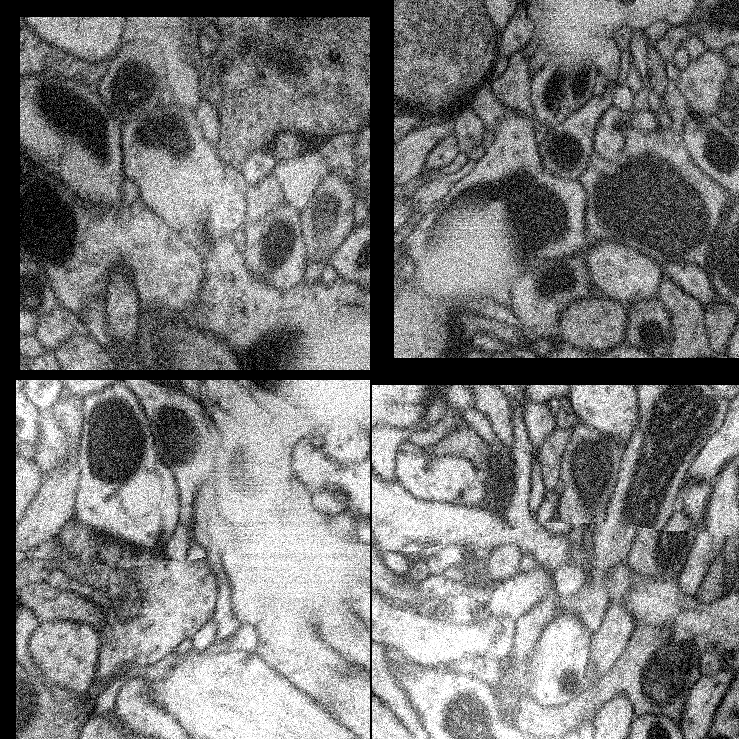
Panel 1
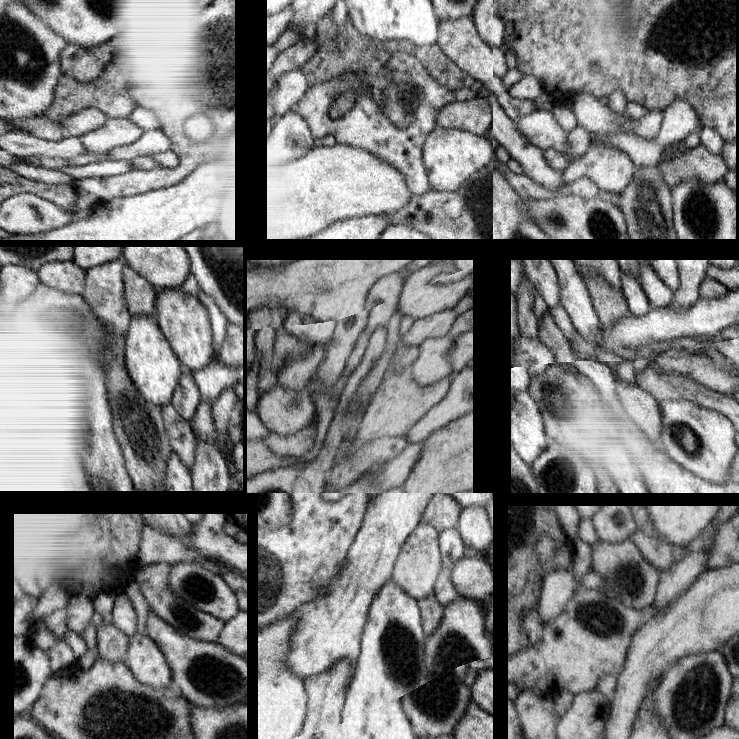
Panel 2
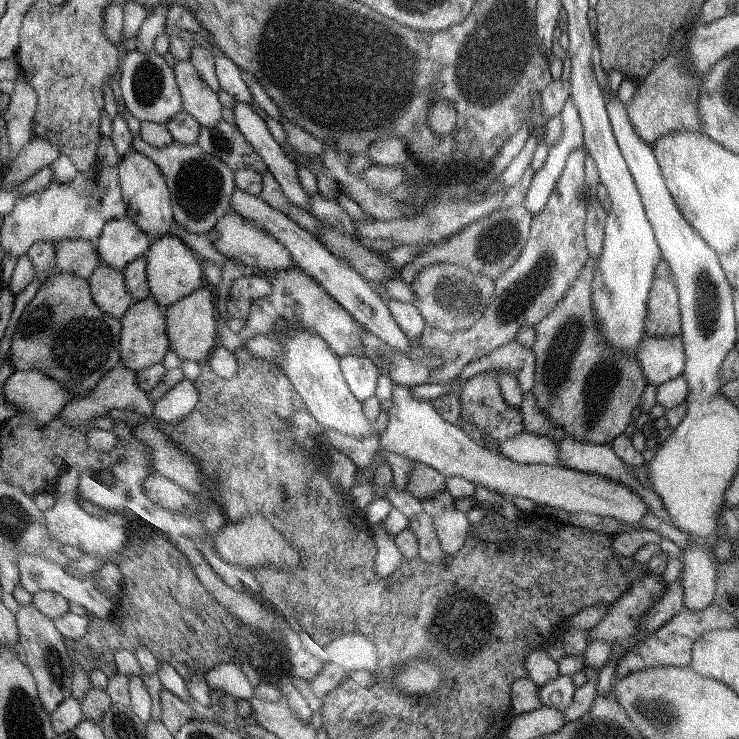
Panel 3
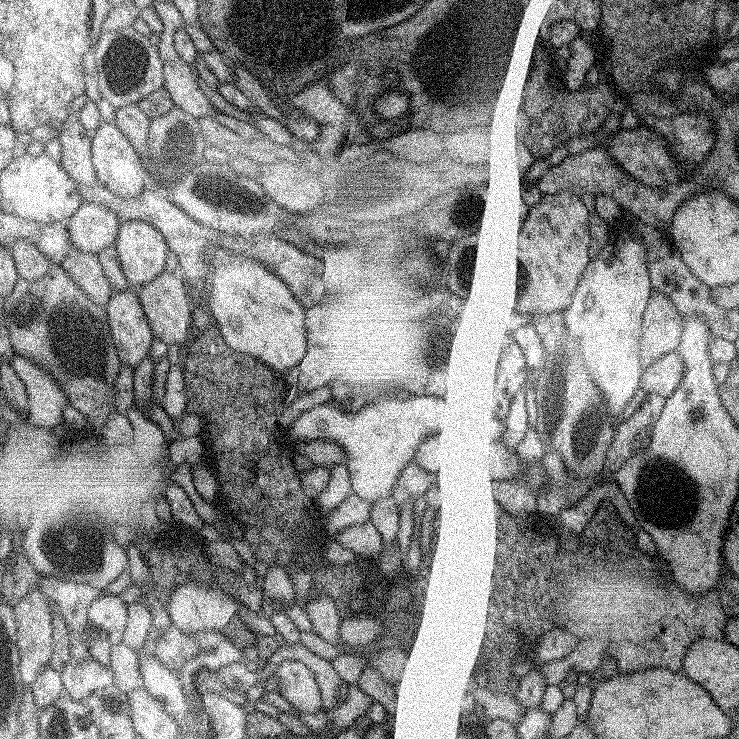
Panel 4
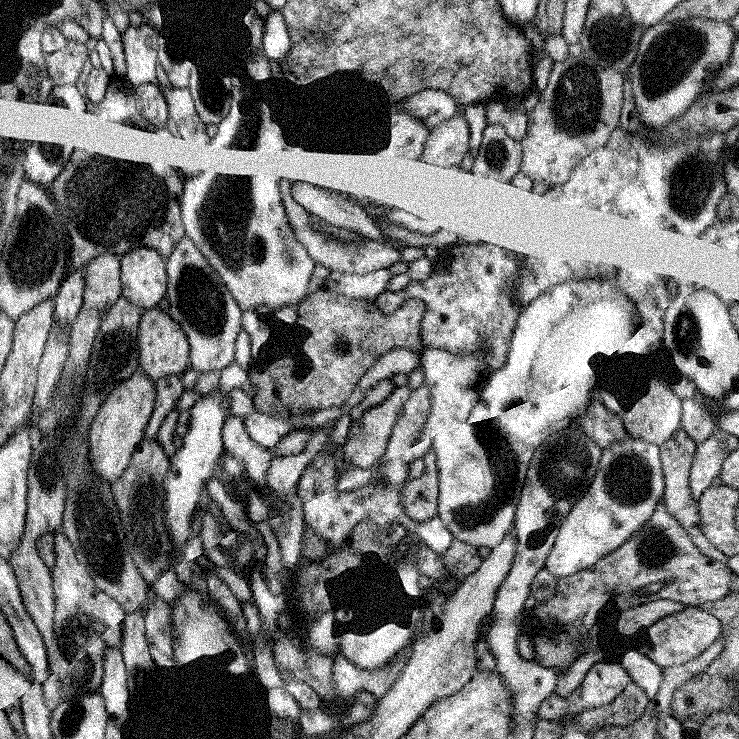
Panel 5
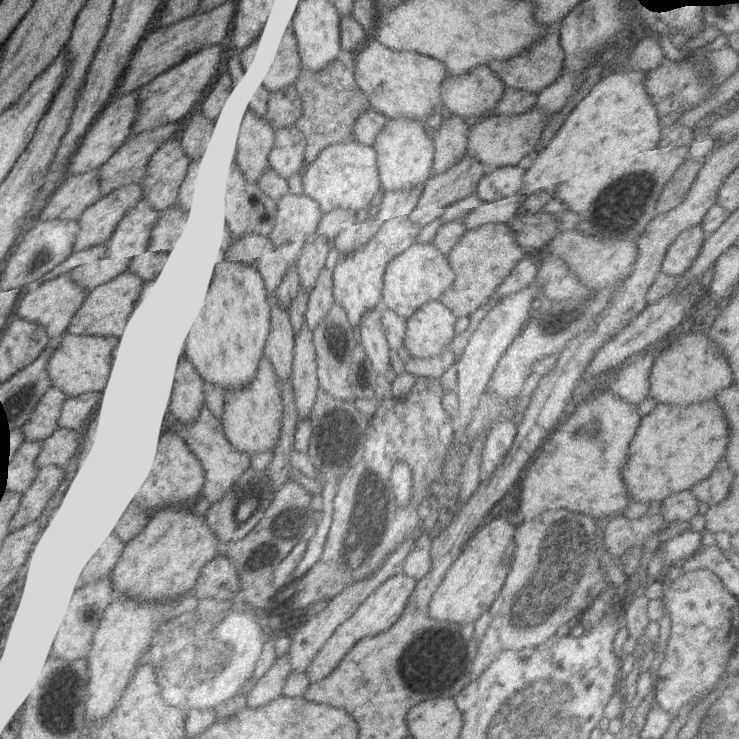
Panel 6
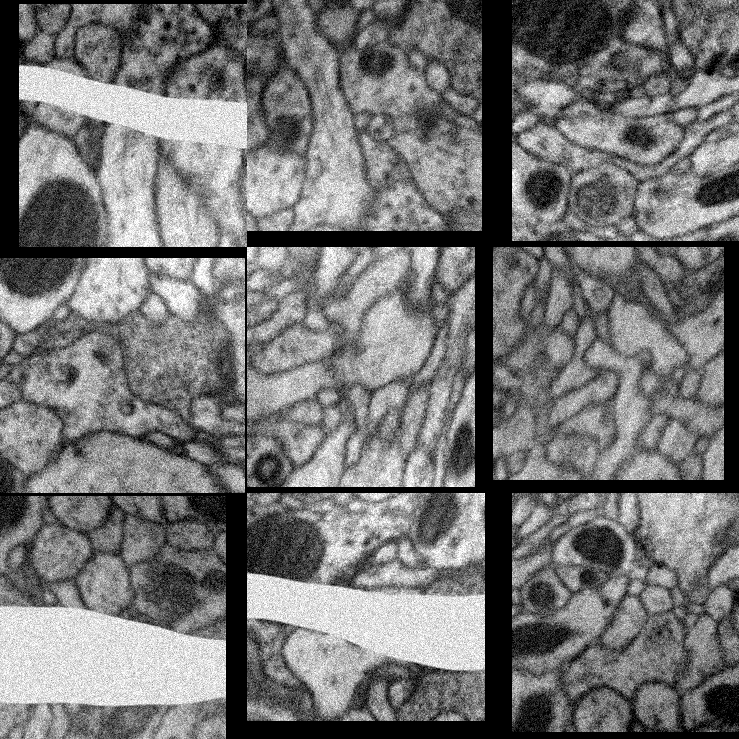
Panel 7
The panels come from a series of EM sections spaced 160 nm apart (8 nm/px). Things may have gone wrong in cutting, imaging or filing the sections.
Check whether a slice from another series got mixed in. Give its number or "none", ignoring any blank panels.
6

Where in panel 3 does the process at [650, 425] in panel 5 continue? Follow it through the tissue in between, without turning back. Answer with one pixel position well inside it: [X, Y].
[662, 304]

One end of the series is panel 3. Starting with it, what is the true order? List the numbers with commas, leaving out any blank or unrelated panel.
3, 4, 7, 2, 1, 5

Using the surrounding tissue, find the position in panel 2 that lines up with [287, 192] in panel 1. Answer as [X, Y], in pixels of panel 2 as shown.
[681, 151]

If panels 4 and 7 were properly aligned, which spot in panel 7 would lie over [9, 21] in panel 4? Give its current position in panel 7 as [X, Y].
[723, 525]

